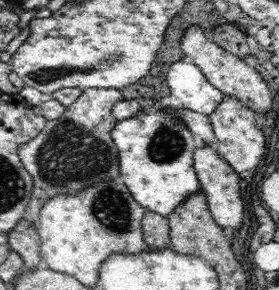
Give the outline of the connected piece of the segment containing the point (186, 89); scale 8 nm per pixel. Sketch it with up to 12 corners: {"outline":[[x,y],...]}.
{"outline":[[188,59],[166,73],[185,109],[209,115],[225,95]]}

